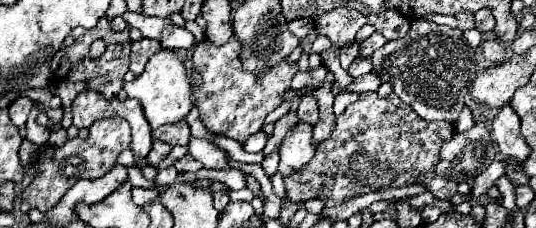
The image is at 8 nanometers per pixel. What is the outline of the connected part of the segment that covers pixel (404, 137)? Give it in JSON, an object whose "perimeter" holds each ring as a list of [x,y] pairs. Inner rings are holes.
{"perimeter":[[[363,92],[357,102],[345,108],[343,114],[337,116],[337,126],[331,138],[323,140],[317,148],[315,156],[293,176],[287,178],[287,198],[291,202],[307,202],[313,198],[321,198],[325,206],[339,206],[341,202],[361,196],[375,190],[405,187],[412,184],[424,185],[429,192],[441,200],[449,200],[457,193],[458,184],[433,173],[433,166],[439,160],[439,148],[443,142],[451,140],[453,124],[443,122],[427,122],[419,118],[411,106],[399,100],[399,96],[389,94],[387,98],[379,98],[377,92]]]}

